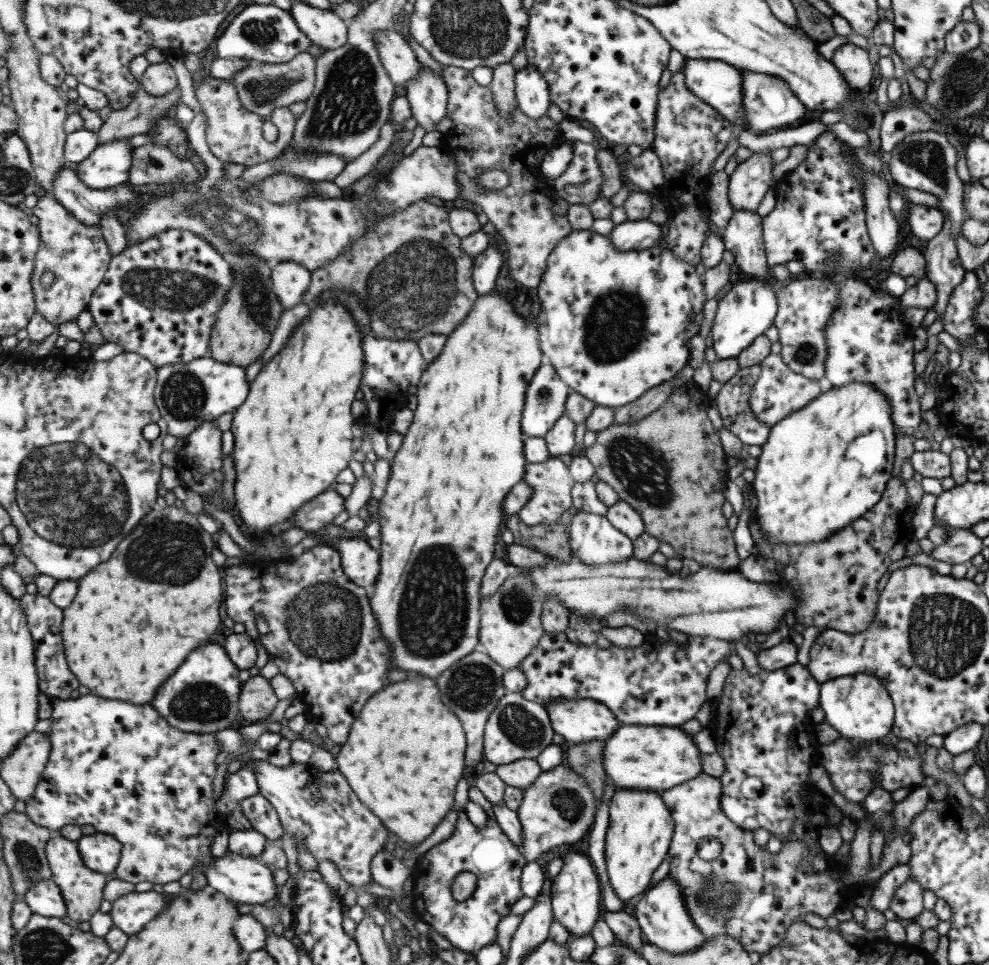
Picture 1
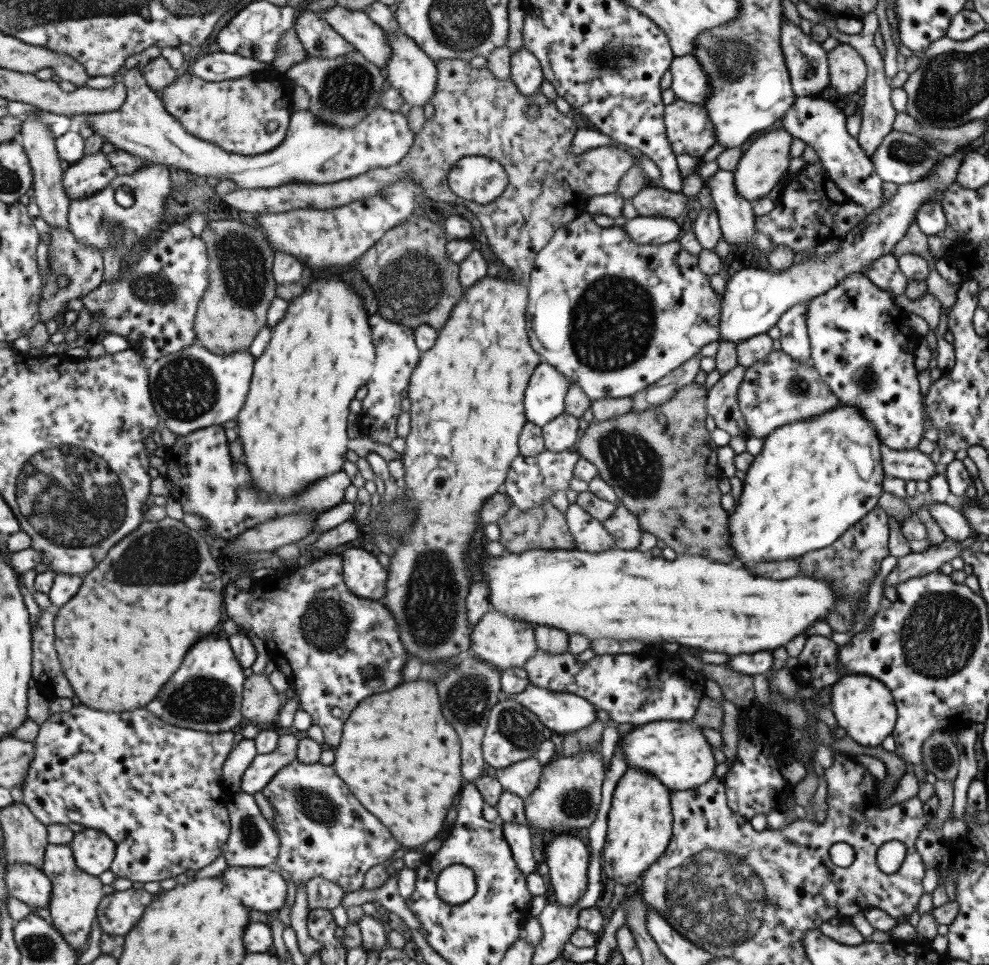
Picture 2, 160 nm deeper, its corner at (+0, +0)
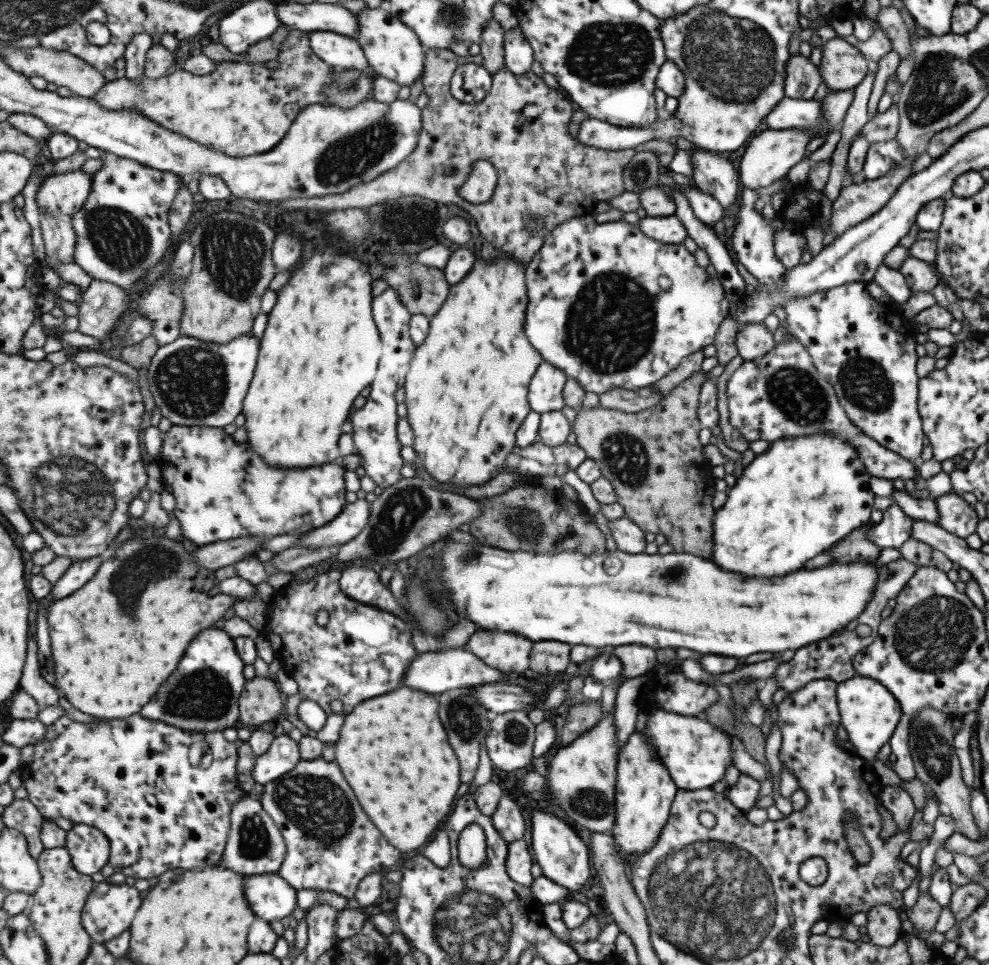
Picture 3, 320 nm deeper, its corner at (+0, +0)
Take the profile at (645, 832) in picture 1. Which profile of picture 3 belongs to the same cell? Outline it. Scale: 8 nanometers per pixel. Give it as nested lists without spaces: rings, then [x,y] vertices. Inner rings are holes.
[[[633,731],[616,756],[616,818],[612,832],[608,833],[625,859],[641,856],[654,846],[663,824],[669,820],[670,804],[676,789],[667,769],[655,756],[653,746],[647,742],[647,735],[643,731]]]

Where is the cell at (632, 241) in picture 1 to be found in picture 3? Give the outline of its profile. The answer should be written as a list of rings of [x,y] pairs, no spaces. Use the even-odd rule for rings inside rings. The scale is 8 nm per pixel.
[[[674,215],[644,217],[637,228],[647,238],[662,244],[682,244],[686,238],[683,224]]]

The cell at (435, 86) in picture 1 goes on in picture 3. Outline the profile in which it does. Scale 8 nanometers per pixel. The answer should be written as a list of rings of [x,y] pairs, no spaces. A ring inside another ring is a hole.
[[[387,6],[370,8],[356,13],[359,19],[358,41],[364,47],[371,71],[375,75],[398,82],[401,86],[413,86],[413,82],[424,76],[426,48],[419,35],[409,28]]]

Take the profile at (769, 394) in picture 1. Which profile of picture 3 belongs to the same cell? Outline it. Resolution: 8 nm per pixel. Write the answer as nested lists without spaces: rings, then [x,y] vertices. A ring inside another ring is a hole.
[[[783,338],[779,344],[766,354],[750,361],[743,361],[734,372],[728,376],[725,382],[725,396],[727,398],[728,422],[748,442],[752,440],[766,440],[768,443],[786,436],[811,436],[812,434],[823,434],[830,432],[834,436],[840,436],[846,440],[861,459],[862,466],[867,474],[877,478],[885,478],[889,481],[894,479],[915,480],[918,477],[917,465],[901,458],[898,454],[887,450],[884,446],[877,444],[873,439],[865,436],[856,426],[849,422],[847,415],[839,406],[838,398],[833,388],[821,376],[812,365],[810,356],[805,348],[796,339]]]

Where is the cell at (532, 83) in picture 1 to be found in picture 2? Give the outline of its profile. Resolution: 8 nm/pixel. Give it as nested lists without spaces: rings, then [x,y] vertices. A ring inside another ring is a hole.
[[[523,48],[512,54],[511,62],[511,78],[520,91],[527,96],[540,93],[539,88],[546,80],[540,60],[530,50]]]

